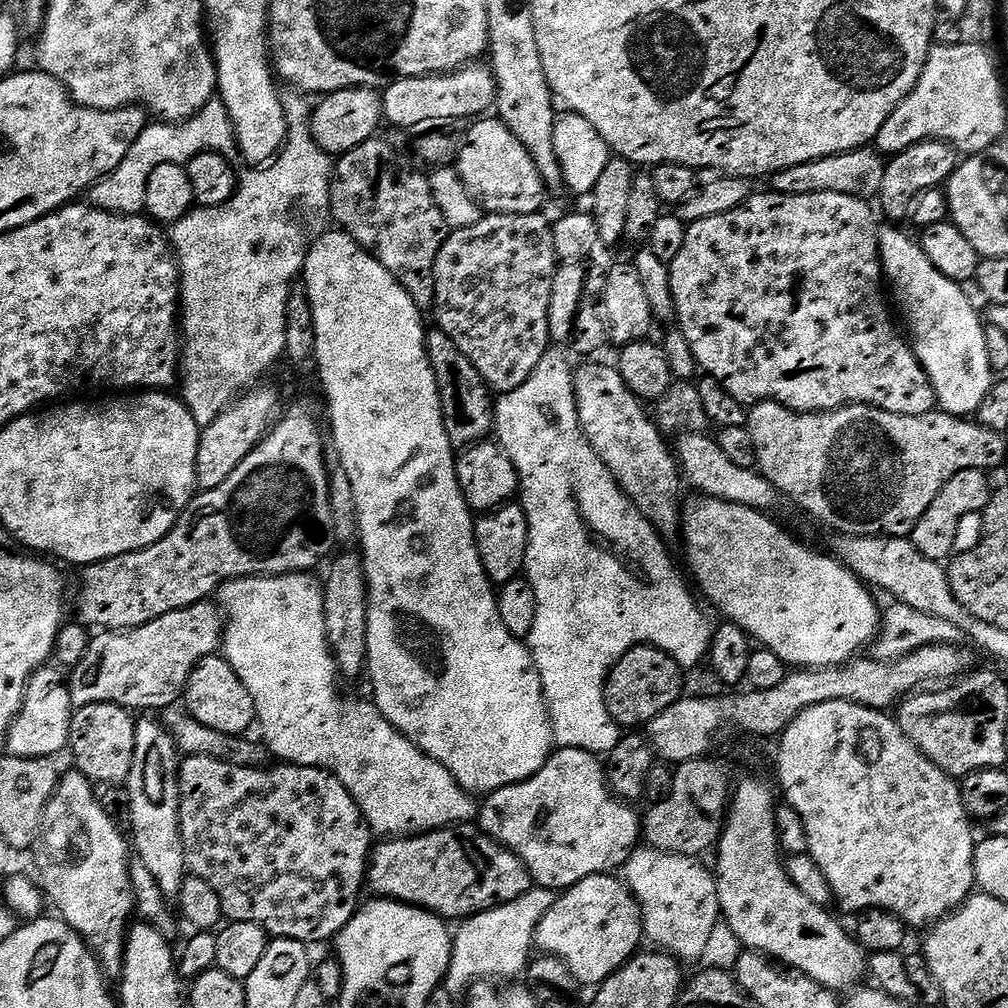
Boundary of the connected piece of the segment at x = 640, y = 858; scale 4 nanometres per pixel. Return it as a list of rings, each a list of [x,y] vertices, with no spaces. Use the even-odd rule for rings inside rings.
[[[638,846],[622,869],[624,884],[640,907],[645,937],[680,962],[702,959],[712,944],[716,923],[719,925],[722,920],[716,877],[700,862],[691,856]]]

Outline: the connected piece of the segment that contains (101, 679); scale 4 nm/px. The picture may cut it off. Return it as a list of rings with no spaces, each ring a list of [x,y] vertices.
[[[201,602],[182,610],[174,610],[170,614],[162,614],[162,618],[146,622],[137,628],[104,630],[93,635],[86,658],[82,658],[78,666],[70,669],[69,676],[72,677],[67,677],[66,680],[73,709],[85,708],[91,704],[118,704],[121,708],[141,708],[144,711],[141,713],[152,714],[179,705],[185,695],[191,672],[204,658],[213,655],[221,647],[225,623],[221,609],[215,603]]]

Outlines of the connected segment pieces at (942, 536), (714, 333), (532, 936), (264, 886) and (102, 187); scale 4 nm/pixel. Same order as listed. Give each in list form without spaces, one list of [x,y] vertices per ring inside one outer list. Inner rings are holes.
[[[962,470],[954,474],[954,478],[950,478],[950,482],[942,486],[942,490],[938,490],[938,498],[934,498],[926,514],[918,518],[910,537],[914,547],[922,554],[926,554],[926,558],[944,562],[957,551],[956,535],[960,532],[960,523],[975,512],[976,515],[983,513],[988,499],[993,494],[994,488],[993,485],[988,485],[988,478],[990,478],[988,472]]]
[[[771,190],[759,192],[757,191],[755,194],[749,196],[745,204],[740,204],[726,214],[718,214],[714,218],[702,218],[698,222],[687,225],[686,242],[682,242],[682,250],[678,250],[678,258],[674,258],[670,265],[670,290],[674,294],[674,306],[676,307],[675,323],[678,325],[679,332],[686,338],[686,342],[690,342],[690,350],[694,354],[699,371],[714,377],[738,403],[745,406],[762,404],[765,400],[773,400],[776,404],[786,406],[791,412],[829,412],[835,408],[844,408],[847,404],[869,404],[872,408],[881,408],[887,412],[906,414],[907,416],[921,416],[933,411],[937,407],[937,402],[932,384],[928,380],[928,375],[922,370],[922,366],[918,362],[916,355],[912,353],[911,343],[901,333],[901,337],[896,333],[896,328],[892,325],[893,313],[890,311],[890,308],[890,313],[888,313],[888,308],[884,305],[884,296],[880,293],[880,284],[882,288],[880,241],[878,239],[878,224],[872,221],[872,208],[868,205],[871,203],[859,196],[847,196],[846,194],[834,194],[833,192],[802,194],[801,196],[783,196],[782,193]]]
[[[533,887],[521,898],[514,902],[500,904],[489,911],[476,913],[475,916],[467,917],[461,924],[460,929],[455,929],[452,938],[452,957],[448,974],[444,978],[443,987],[453,994],[467,993],[474,984],[481,982],[512,982],[515,976],[523,977],[527,973],[528,965],[533,959],[533,948],[536,942],[536,930],[542,918],[554,906],[558,892],[554,888]]]
[[[184,756],[180,761],[180,833],[184,843],[184,853],[188,863],[188,872],[210,882],[218,902],[222,902],[225,917],[232,922],[254,922],[262,926],[269,937],[281,940],[296,940],[305,946],[331,941],[350,922],[350,918],[361,907],[360,891],[366,888],[366,877],[372,849],[374,833],[364,820],[354,798],[338,782],[338,778],[323,768],[303,768],[297,764],[283,762],[272,766],[250,768],[246,765],[234,765],[230,761],[214,757]]]
[[[218,96],[213,97],[198,115],[188,120],[149,123],[142,134],[138,134],[138,142],[130,146],[120,165],[90,189],[91,203],[107,212],[117,212],[120,216],[141,215],[145,211],[146,182],[150,182],[150,174],[154,174],[158,166],[187,165],[188,161],[203,152],[217,152],[229,158],[235,157],[238,152],[236,125],[232,123],[229,111]]]

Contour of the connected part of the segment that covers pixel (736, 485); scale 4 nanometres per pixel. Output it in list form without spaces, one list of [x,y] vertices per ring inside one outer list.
[[[684,434],[674,444],[674,455],[678,461],[678,467],[683,479],[688,480],[696,487],[695,491],[701,496],[713,496],[719,500],[725,500],[731,504],[741,504],[747,508],[759,508],[772,510],[778,501],[778,493],[773,484],[759,471],[734,466],[726,454],[717,446],[715,439],[708,434]]]

